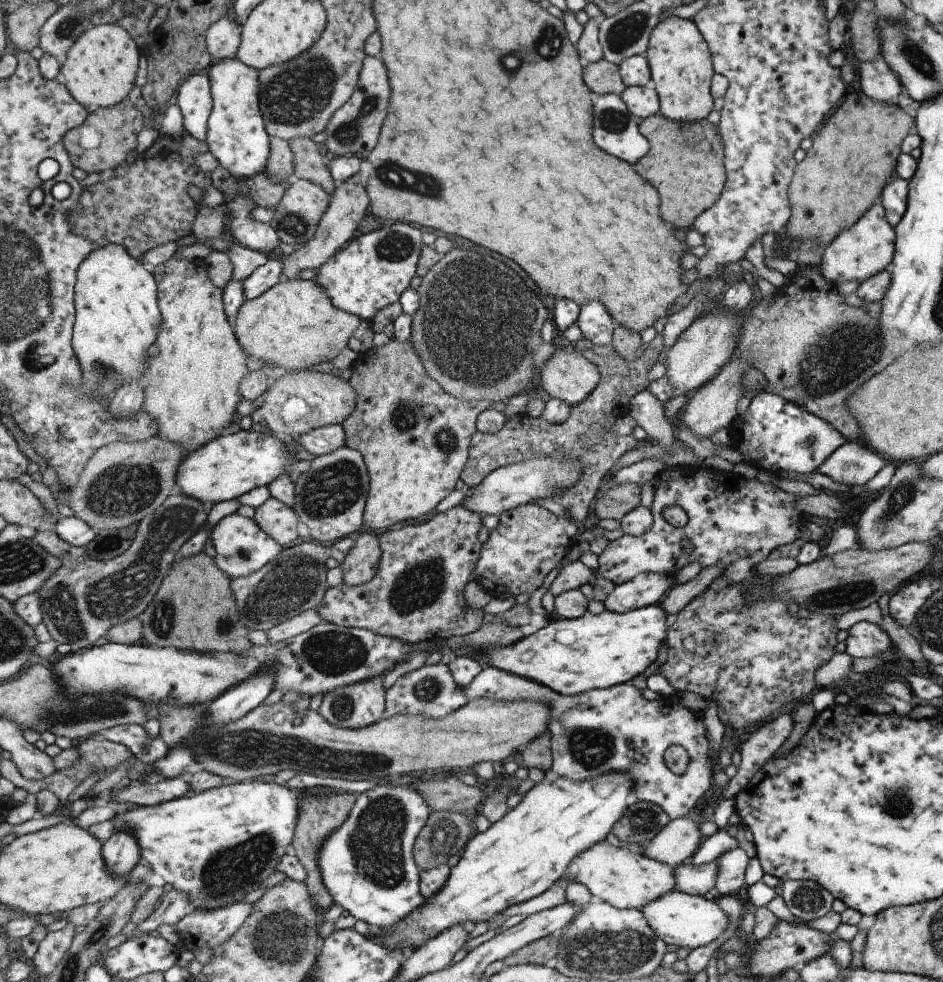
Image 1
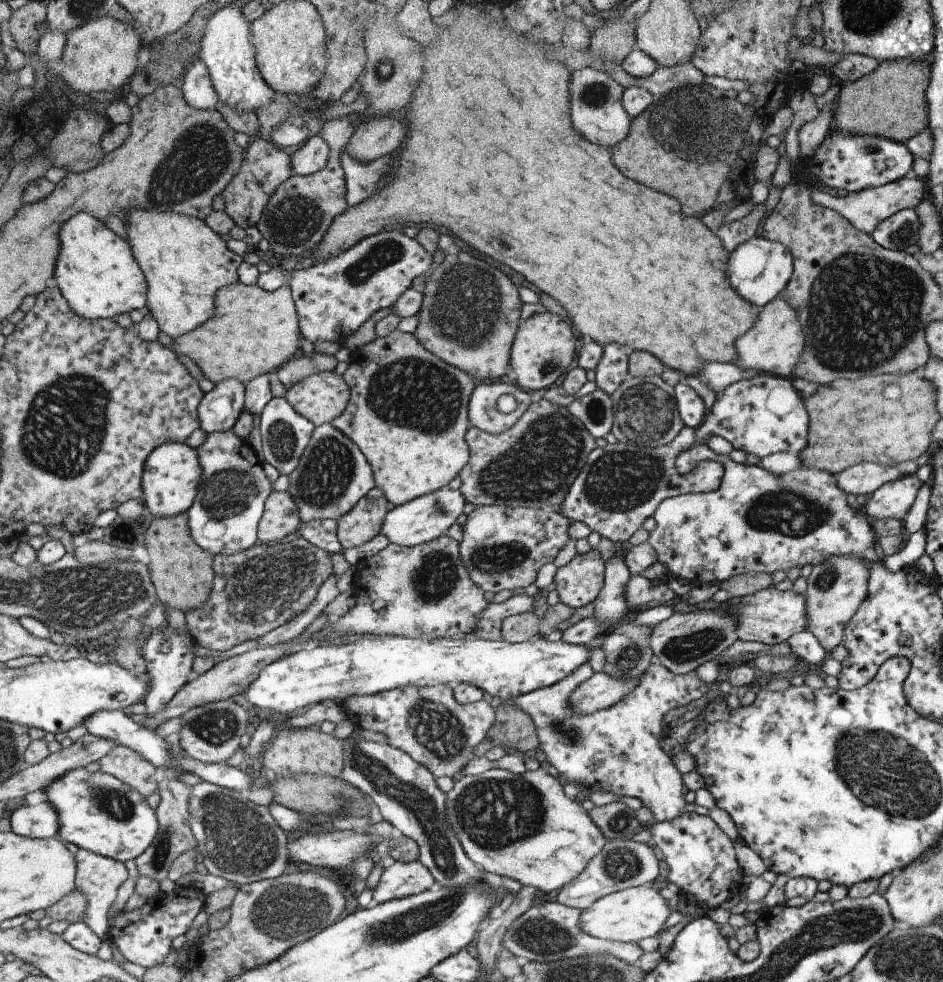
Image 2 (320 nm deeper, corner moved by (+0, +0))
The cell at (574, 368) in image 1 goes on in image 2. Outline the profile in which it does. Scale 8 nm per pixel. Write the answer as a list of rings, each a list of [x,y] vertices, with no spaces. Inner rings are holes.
[[[537,312],[521,322],[512,348],[511,377],[523,390],[547,388],[565,374],[575,356],[575,338],[569,326],[555,314]]]

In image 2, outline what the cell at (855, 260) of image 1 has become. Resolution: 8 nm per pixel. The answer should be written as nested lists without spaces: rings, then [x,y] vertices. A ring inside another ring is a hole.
[[[913,173],[905,175],[899,180],[884,184],[883,186],[863,189],[856,193],[847,193],[847,196],[833,197],[823,191],[810,190],[810,202],[822,206],[840,214],[848,220],[857,230],[871,234],[879,224],[887,217],[894,215],[902,209],[914,209],[925,198],[927,188],[924,184],[925,178],[917,177]]]

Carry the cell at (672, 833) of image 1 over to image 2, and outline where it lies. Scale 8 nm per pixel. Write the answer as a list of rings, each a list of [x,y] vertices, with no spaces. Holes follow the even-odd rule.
[[[629,838],[606,839],[604,845],[595,856],[591,857],[585,868],[559,889],[555,896],[556,901],[568,907],[582,909],[609,893],[627,887],[647,886],[656,878],[659,862],[651,847],[649,844],[633,842]]]

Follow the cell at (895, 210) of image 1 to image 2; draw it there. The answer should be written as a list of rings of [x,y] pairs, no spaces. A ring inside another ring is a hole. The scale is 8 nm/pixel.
[[[902,209],[882,221],[869,236],[884,249],[904,251],[916,244],[917,230],[914,209]]]

